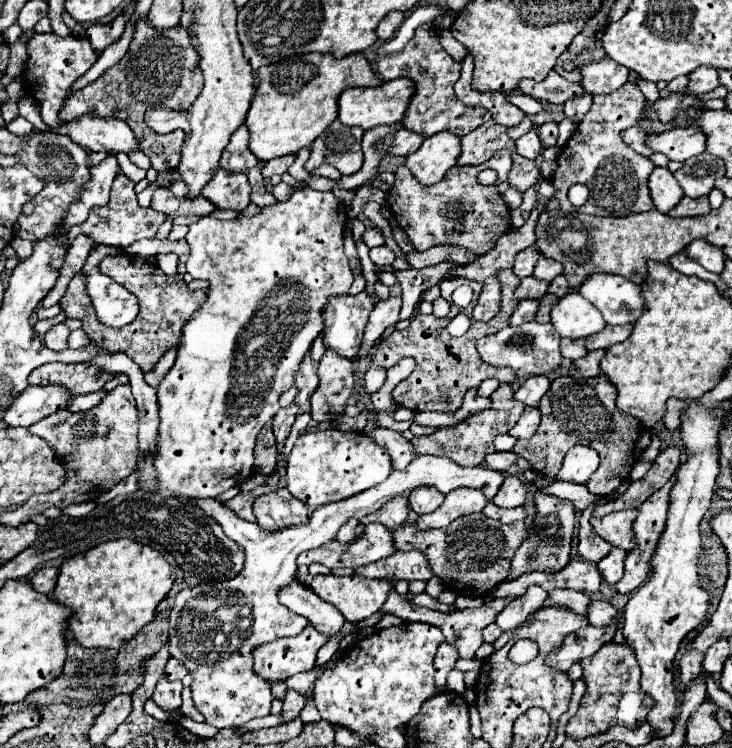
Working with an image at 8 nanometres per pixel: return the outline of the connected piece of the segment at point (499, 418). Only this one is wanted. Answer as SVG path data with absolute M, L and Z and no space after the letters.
M502 383L492 395L492 407L478 413L476 417L470 417L470 421L463 421L458 425L452 427L442 427L438 429L434 434L426 436L416 436L412 439L412 445L414 445L414 453L416 455L434 455L440 457L448 457L452 461L456 461L458 465L462 467L476 467L476 465L482 465L484 463L484 457L488 453L495 452L493 446L494 437L500 435L500 433L508 433L516 421L520 419L522 411L524 411L524 405L520 405L518 401L512 399L512 387Z

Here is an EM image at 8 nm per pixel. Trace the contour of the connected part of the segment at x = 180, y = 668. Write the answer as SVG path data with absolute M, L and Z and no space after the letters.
M170 657L168 665L166 665L166 677L174 681L174 679L182 679L184 675L188 675L188 669L182 665L182 661Z

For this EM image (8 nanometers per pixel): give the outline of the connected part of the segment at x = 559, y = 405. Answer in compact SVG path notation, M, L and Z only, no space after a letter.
M604 375L590 377L586 381L576 381L572 377L554 379L540 401L542 421L538 431L528 441L516 441L514 453L528 459L536 473L554 477L568 449L574 445L590 445L600 455L600 467L586 487L598 497L614 493L630 475L634 465L634 441L642 431L642 423L616 409L614 401L616 387L612 387Z

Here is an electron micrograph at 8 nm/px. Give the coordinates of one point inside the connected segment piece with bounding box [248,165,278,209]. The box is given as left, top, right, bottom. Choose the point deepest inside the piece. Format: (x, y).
(260, 196)

